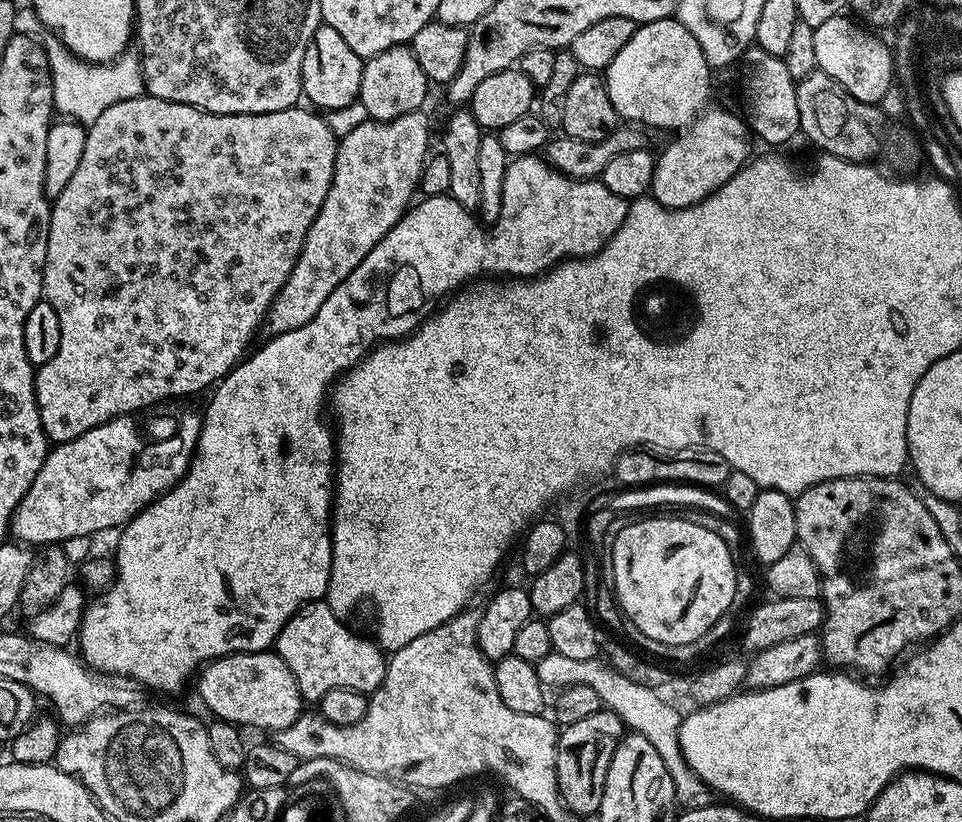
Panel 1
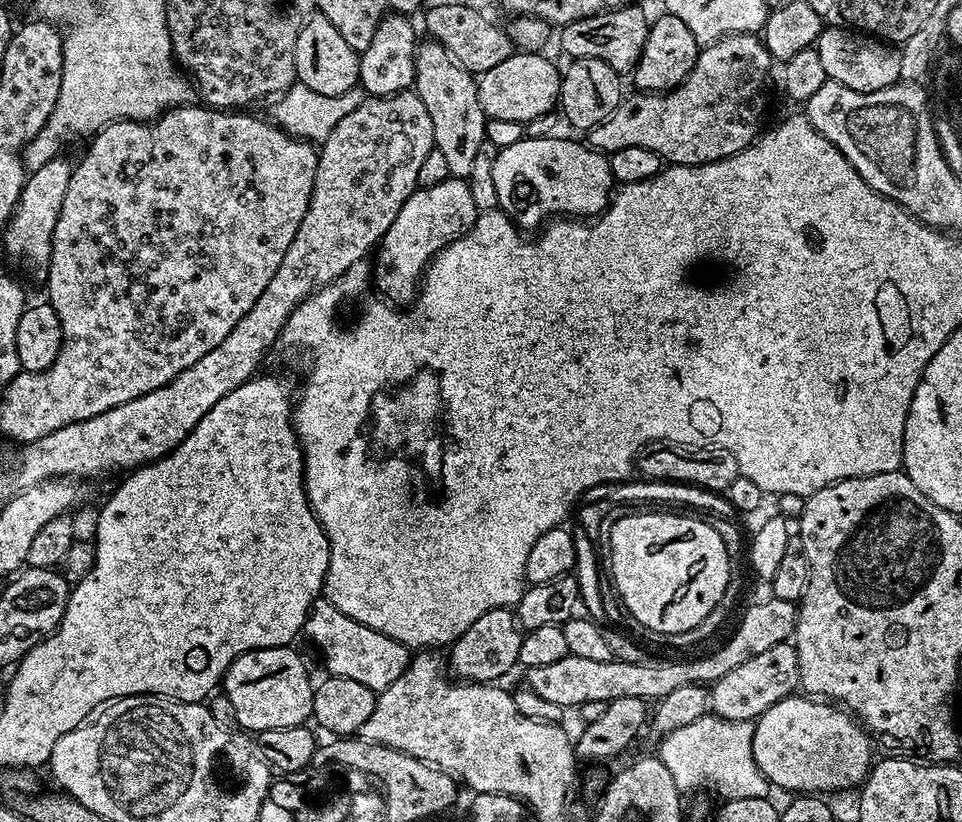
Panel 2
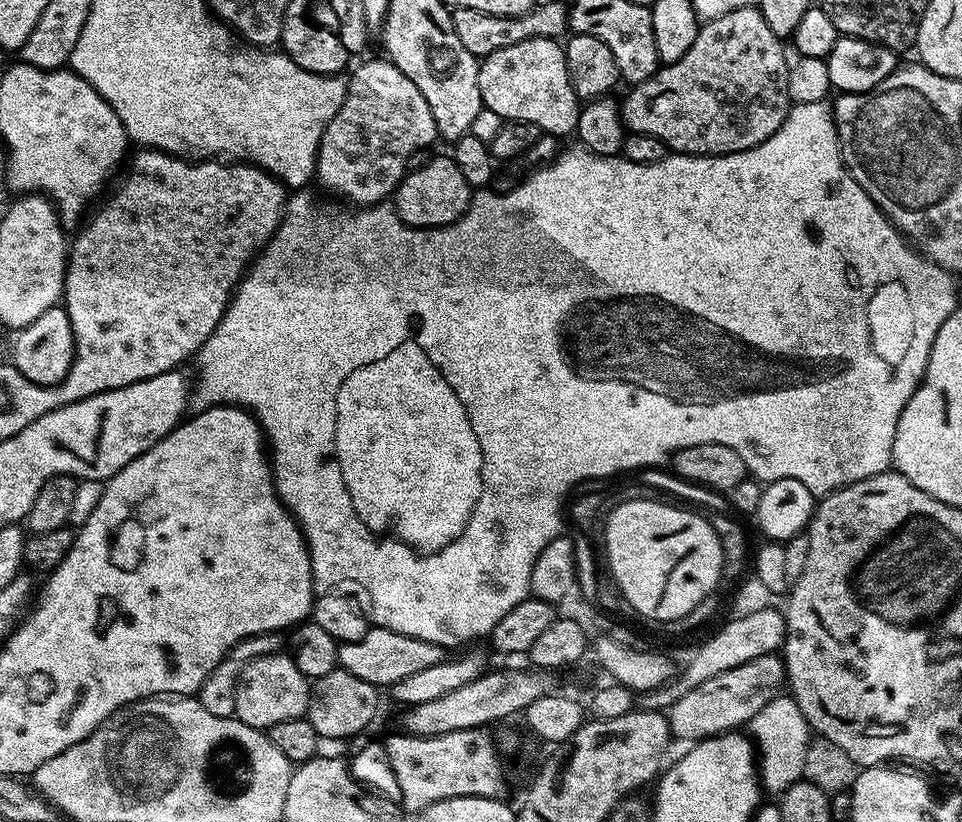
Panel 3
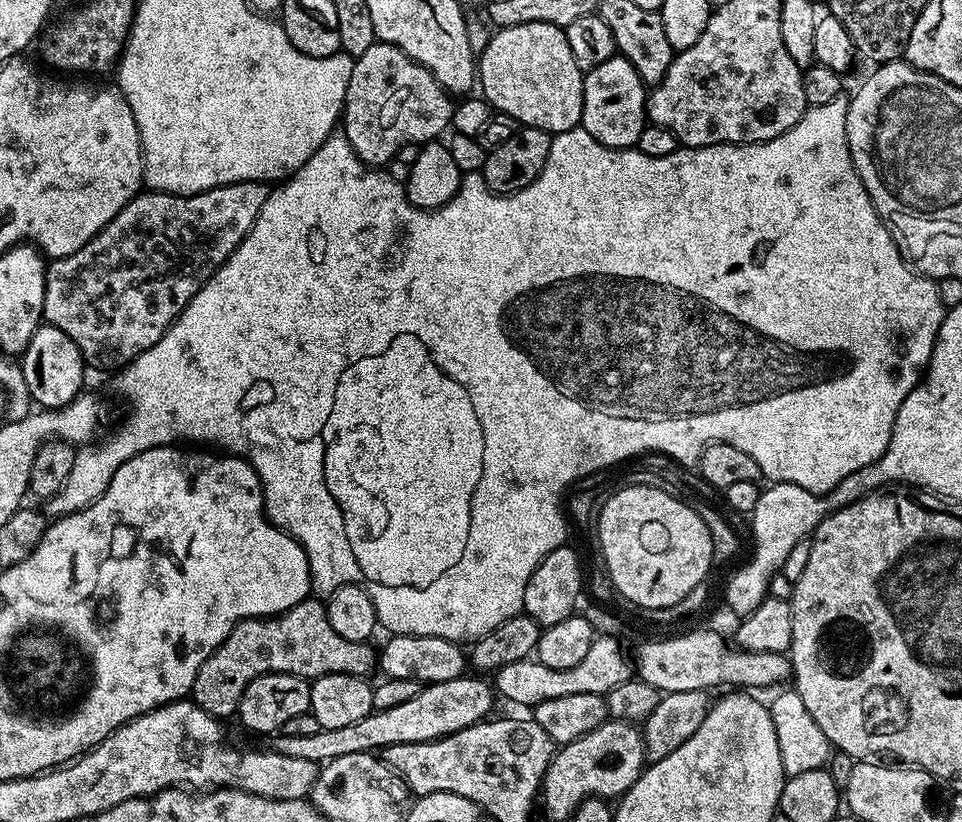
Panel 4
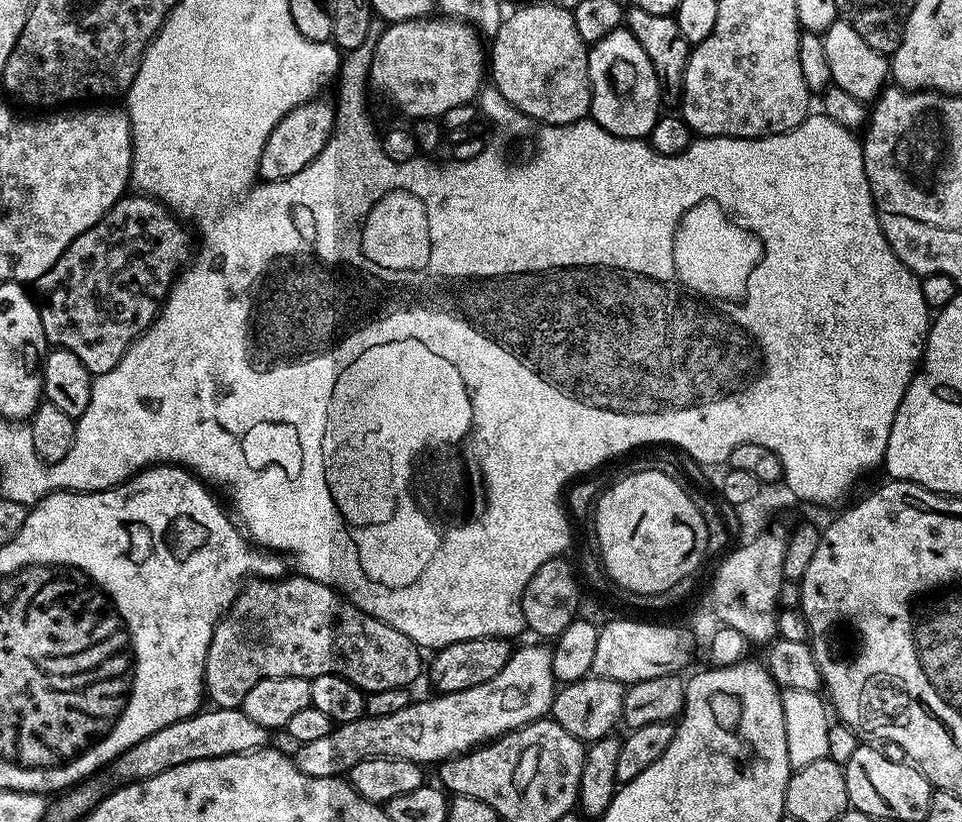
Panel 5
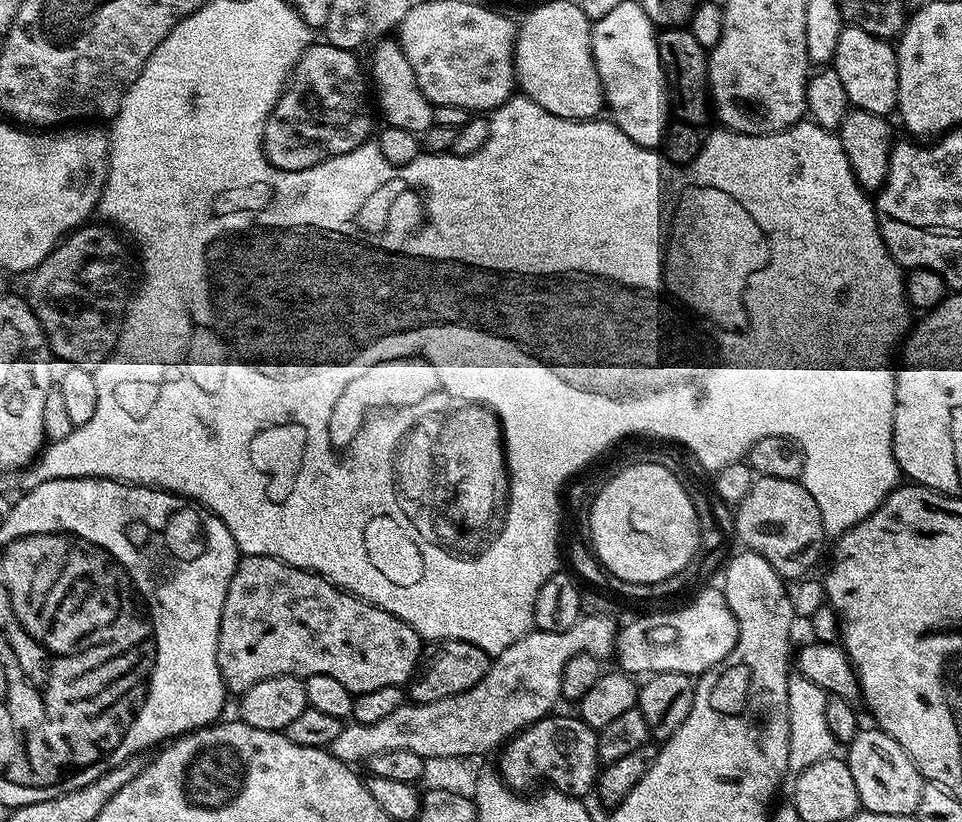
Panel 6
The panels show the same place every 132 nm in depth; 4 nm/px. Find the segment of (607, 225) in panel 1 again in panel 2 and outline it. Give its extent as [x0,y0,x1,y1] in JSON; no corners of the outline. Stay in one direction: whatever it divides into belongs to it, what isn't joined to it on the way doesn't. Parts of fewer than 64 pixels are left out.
[527,135,614,218]

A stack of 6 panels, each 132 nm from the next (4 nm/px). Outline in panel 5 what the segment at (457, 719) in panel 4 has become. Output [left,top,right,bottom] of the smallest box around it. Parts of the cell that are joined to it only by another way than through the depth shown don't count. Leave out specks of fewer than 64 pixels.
[110,706,270,782]

